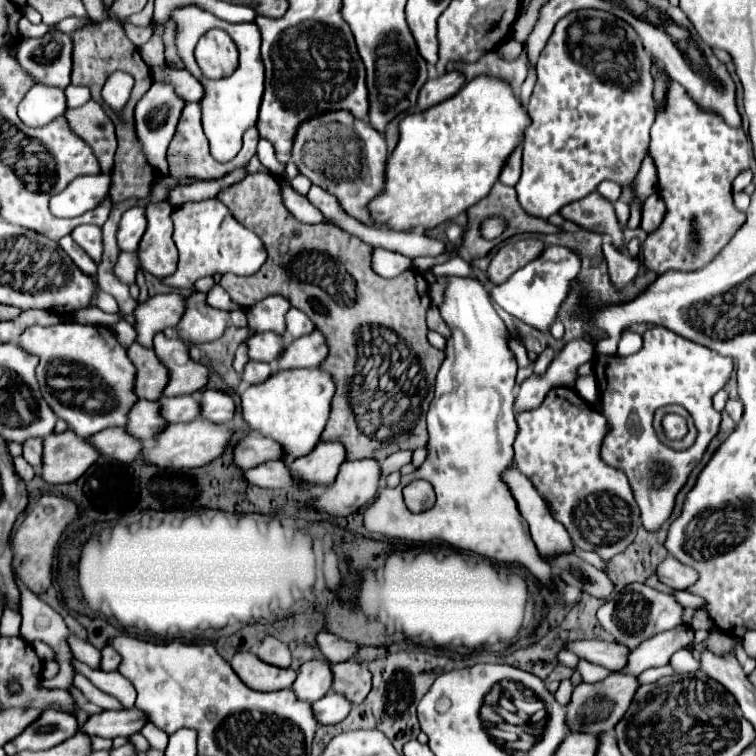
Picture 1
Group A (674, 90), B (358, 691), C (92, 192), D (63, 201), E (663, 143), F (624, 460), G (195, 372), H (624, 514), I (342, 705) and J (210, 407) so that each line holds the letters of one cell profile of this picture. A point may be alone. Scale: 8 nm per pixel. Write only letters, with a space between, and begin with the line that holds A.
A E
B
C D
F
G
H
I
J

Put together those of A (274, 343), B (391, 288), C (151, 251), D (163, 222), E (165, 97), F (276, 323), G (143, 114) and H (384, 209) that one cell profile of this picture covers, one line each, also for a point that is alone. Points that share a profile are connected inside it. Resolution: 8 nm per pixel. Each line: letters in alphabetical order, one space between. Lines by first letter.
A
B
C D
E G
F
H

